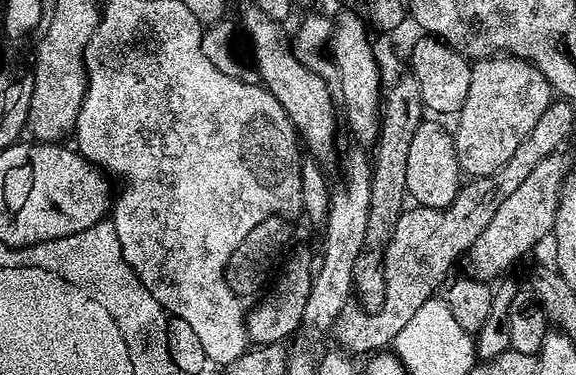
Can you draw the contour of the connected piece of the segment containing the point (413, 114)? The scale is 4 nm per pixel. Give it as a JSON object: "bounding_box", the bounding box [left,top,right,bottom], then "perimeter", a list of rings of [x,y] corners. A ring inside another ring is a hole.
{"bounding_box":[353,72,426,313],"perimeter":[[[406,72],[389,87],[384,96],[384,113],[378,128],[376,149],[372,152],[372,200],[368,208],[367,249],[360,252],[353,265],[354,294],[365,310],[374,313],[383,306],[386,299],[386,279],[383,267],[383,247],[389,243],[408,202],[406,193],[406,173],[408,172],[408,148],[412,145],[412,135],[424,120],[426,105],[420,96],[420,83],[414,75]]]}

